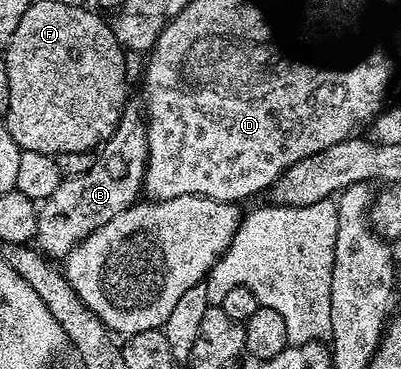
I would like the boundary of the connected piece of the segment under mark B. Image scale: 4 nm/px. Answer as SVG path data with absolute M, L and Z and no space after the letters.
M126 104L115 131L100 150L101 157L99 153L91 168L83 175L64 178L49 198L40 202L35 245L45 257L68 257L80 241L88 239L101 225L138 204L145 183L145 168L149 162L146 124L142 106Z

